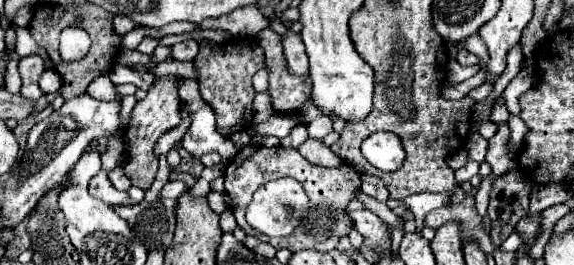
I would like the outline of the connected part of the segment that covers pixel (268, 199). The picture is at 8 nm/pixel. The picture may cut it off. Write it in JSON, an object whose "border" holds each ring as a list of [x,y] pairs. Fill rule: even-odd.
{"border":[[[286,177],[286,179],[274,179],[274,181],[268,181],[266,185],[262,185],[254,197],[252,197],[252,203],[248,205],[248,223],[256,229],[256,231],[262,231],[266,235],[292,235],[296,231],[296,227],[300,225],[302,217],[308,213],[310,205],[308,205],[308,195],[304,191],[304,187]],[[286,209],[292,209],[292,215],[288,215]]]}

